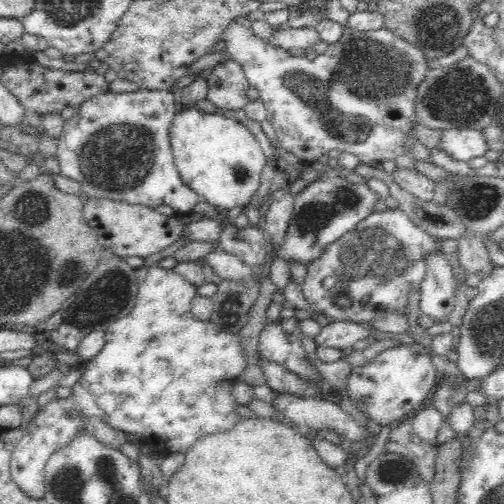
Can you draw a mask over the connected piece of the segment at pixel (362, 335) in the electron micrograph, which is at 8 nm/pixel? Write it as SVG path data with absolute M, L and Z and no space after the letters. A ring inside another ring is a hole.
M332 321L321 328L321 333L315 339L317 346L329 346L338 348L343 352L352 350L358 340L364 340L370 336L370 327L350 321Z

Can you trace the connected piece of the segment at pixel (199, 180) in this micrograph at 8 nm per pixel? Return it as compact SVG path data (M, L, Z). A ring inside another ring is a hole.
M197 108L179 111L170 127L170 140L182 183L201 200L221 211L240 207L245 212L253 204L267 158L254 134L240 121L224 114L202 113Z

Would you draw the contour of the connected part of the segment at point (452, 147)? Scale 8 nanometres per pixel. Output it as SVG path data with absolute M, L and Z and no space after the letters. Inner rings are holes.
M460 127L444 129L439 148L454 160L467 163L471 158L484 156L489 146L483 131Z

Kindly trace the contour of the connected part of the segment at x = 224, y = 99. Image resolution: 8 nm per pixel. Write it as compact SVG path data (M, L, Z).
M231 58L224 64L219 62L210 68L212 72L206 78L206 99L220 110L238 110L249 102L246 90L250 87L242 67Z

